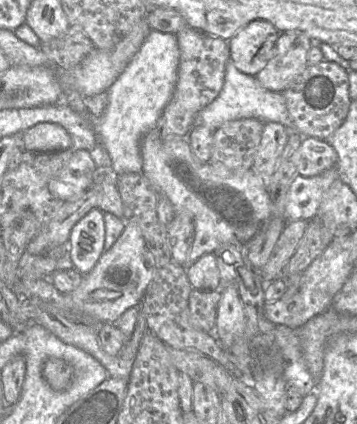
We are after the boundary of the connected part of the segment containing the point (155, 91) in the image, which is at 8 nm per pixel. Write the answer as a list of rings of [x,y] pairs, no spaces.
[[[151,30],[137,54],[108,89],[105,111],[98,122],[97,134],[118,174],[142,172],[140,145],[143,137],[157,128],[163,109],[169,102],[177,81],[180,51],[176,35]]]

